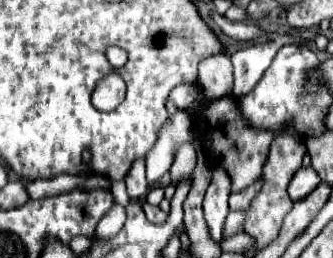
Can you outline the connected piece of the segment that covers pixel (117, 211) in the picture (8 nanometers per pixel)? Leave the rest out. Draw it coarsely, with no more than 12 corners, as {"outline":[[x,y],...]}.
{"outline":[[115,204],[97,224],[95,236],[113,238],[126,220],[125,208]]}

